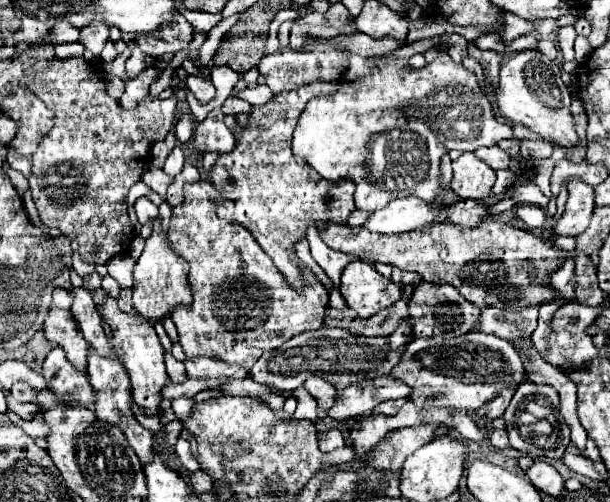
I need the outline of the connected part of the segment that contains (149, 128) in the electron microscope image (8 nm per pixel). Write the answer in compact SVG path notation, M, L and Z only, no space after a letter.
M83 57L71 59L53 59L53 63L37 77L23 77L23 87L31 89L41 101L55 113L51 131L43 137L37 151L31 157L33 173L29 177L29 189L33 201L39 209L41 221L47 227L59 229L65 237L77 239L79 255L85 263L107 263L111 257L119 253L127 253L129 245L135 237L133 225L127 217L125 197L133 183L141 181L141 173L145 169L145 161L149 149L155 141L165 139L171 131L175 119L177 97L171 95L169 99L159 97L145 97L137 103L135 109L125 111L111 99L103 87L101 71L87 63Z

